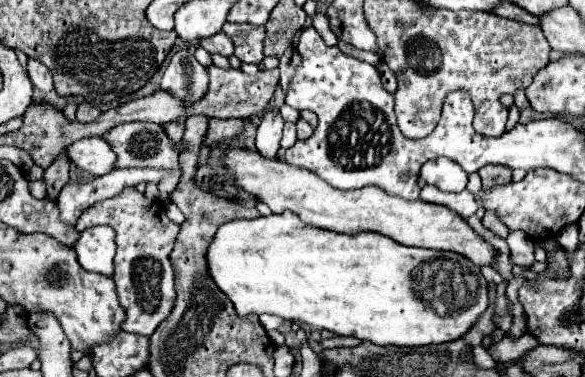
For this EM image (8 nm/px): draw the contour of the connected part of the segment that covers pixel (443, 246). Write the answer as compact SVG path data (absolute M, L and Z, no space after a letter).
M231 149L227 151L223 163L231 169L237 185L261 199L273 213L293 211L301 217L303 223L313 227L323 227L339 233L357 235L359 231L375 231L381 235L399 241L409 247L429 247L439 251L455 251L471 259L475 265L491 265L495 257L495 249L483 241L463 217L455 215L455 211L425 203L421 199L405 201L399 197L391 197L379 187L363 187L355 191L341 191L319 179L315 173L303 167L291 167L287 163L279 163L277 159L261 157L257 151Z

